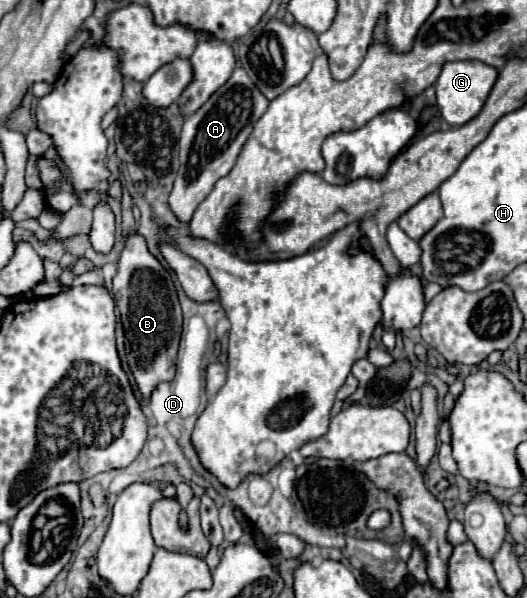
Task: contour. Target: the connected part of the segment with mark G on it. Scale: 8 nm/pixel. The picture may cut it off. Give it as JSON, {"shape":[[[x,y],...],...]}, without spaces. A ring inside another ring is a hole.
{"shape":[[[481,60],[447,62],[435,82],[437,106],[441,110],[441,116],[453,126],[463,126],[469,120],[473,120],[481,112],[481,108],[489,96],[489,90],[493,88],[493,82],[497,80],[497,74],[499,74],[497,68],[493,68]]]}

